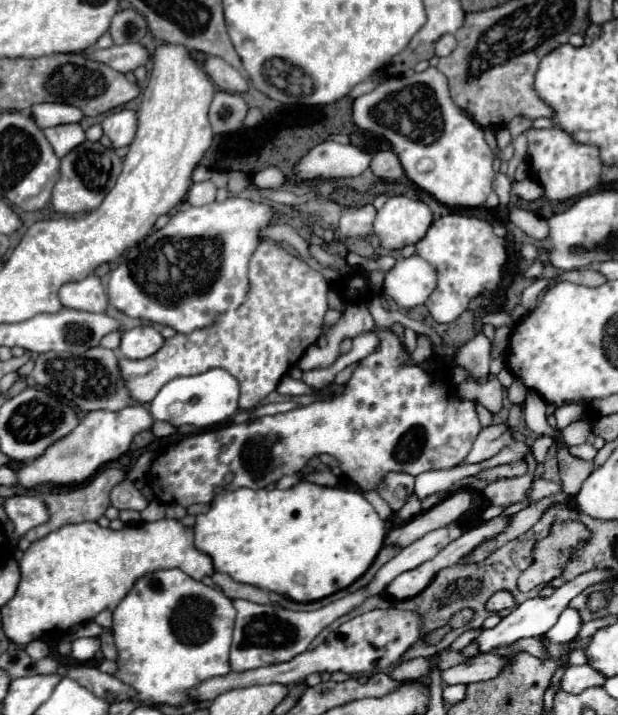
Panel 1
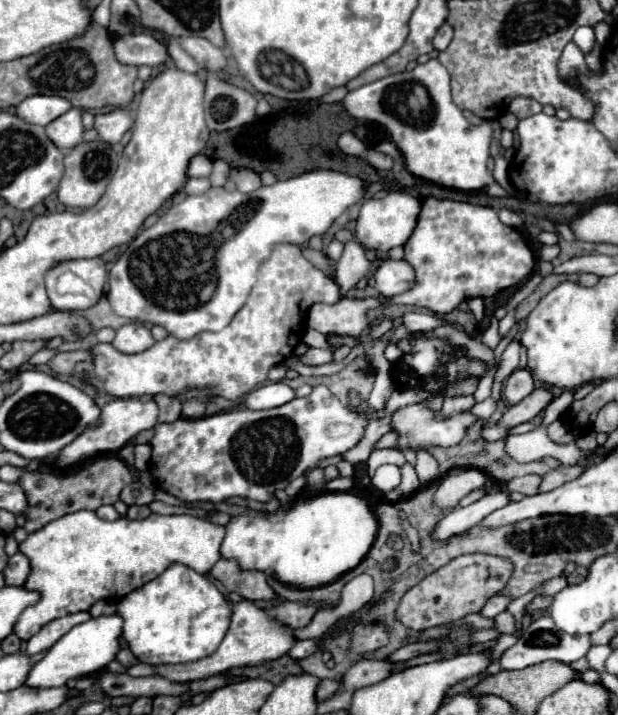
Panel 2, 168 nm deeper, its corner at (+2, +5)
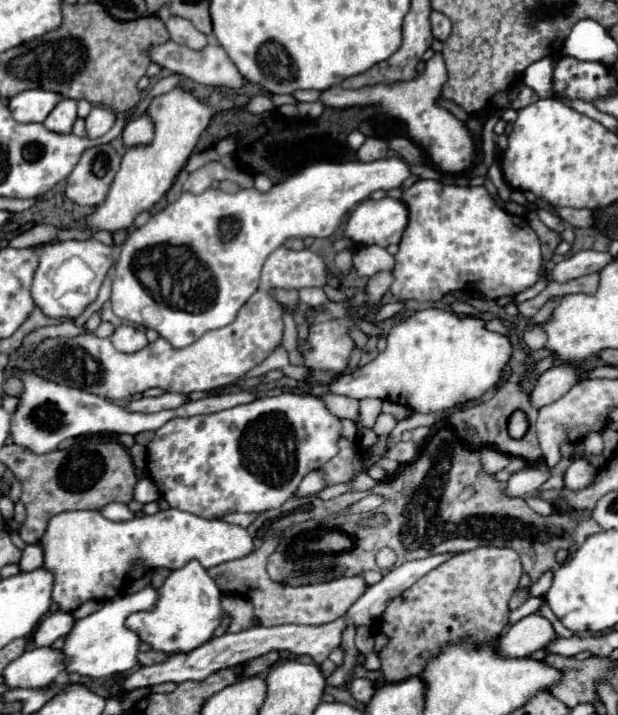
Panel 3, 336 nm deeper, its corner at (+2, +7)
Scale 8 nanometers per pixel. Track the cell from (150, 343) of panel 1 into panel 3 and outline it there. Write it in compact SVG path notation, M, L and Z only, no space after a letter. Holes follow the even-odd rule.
M123 324L115 328L111 342L119 352L137 352L149 344L145 330L139 326L131 326L131 324Z

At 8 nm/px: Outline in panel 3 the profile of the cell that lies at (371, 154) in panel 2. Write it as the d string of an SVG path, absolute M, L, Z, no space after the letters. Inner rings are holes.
M367 138L365 144L357 150L359 160L363 162L371 162L371 160L381 160L389 156L389 146L385 140L381 138Z

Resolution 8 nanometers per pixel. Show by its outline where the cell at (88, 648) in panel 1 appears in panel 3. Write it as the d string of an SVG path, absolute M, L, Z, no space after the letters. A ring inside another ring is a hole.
M147 586L141 592L117 596L115 600L107 600L101 610L89 614L87 618L81 618L75 622L71 632L65 636L65 644L61 652L67 660L67 674L77 672L81 676L89 678L109 678L115 674L123 674L137 666L137 652L139 652L139 636L125 628L125 618L131 612L149 610L153 608L157 600L157 590L153 586Z

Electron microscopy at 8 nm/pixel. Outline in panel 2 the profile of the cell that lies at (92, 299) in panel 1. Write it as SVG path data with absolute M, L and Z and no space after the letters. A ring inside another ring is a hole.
M77 258L77 260L63 260L45 272L45 290L49 302L55 310L87 310L99 302L103 296L103 286L107 280L107 268L103 258Z

